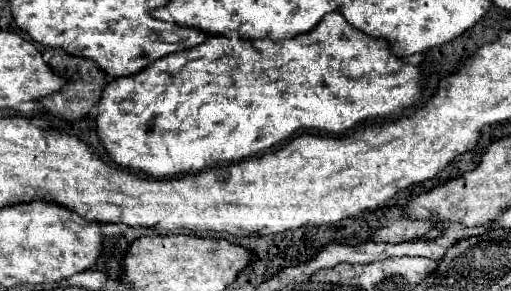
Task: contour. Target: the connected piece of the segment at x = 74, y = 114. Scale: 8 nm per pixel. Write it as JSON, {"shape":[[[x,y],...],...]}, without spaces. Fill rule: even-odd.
{"shape":[[[54,49],[50,61],[48,61],[48,65],[54,67],[54,73],[58,73],[60,77],[66,77],[66,85],[58,93],[54,93],[46,99],[40,99],[38,101],[40,109],[54,117],[64,119],[64,121],[76,121],[76,119],[86,117],[94,109],[94,105],[100,101],[102,89],[106,87],[106,75],[102,73],[102,69],[98,69],[98,65],[94,65],[94,61],[82,59],[82,57],[72,57],[72,55],[64,53],[62,49]]]}

